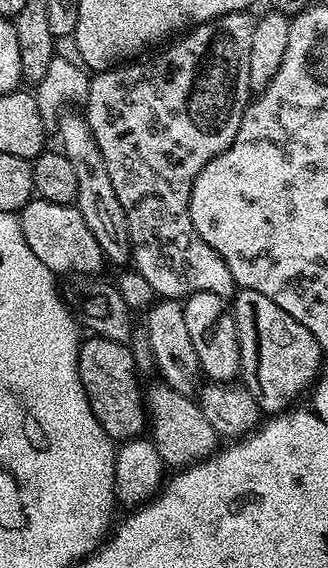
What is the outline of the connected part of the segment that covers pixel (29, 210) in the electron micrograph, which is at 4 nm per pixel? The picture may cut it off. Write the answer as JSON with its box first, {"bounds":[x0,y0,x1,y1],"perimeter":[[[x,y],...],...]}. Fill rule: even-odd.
{"bounds":[19,196,107,276],"perimeter":[[[34,196],[19,211],[23,240],[27,240],[31,252],[47,264],[54,275],[73,274],[72,276],[97,276],[107,266],[105,254],[99,248],[99,240],[91,236],[91,228],[87,228],[87,220],[77,211],[76,205],[51,204],[51,200],[43,200]]]}

